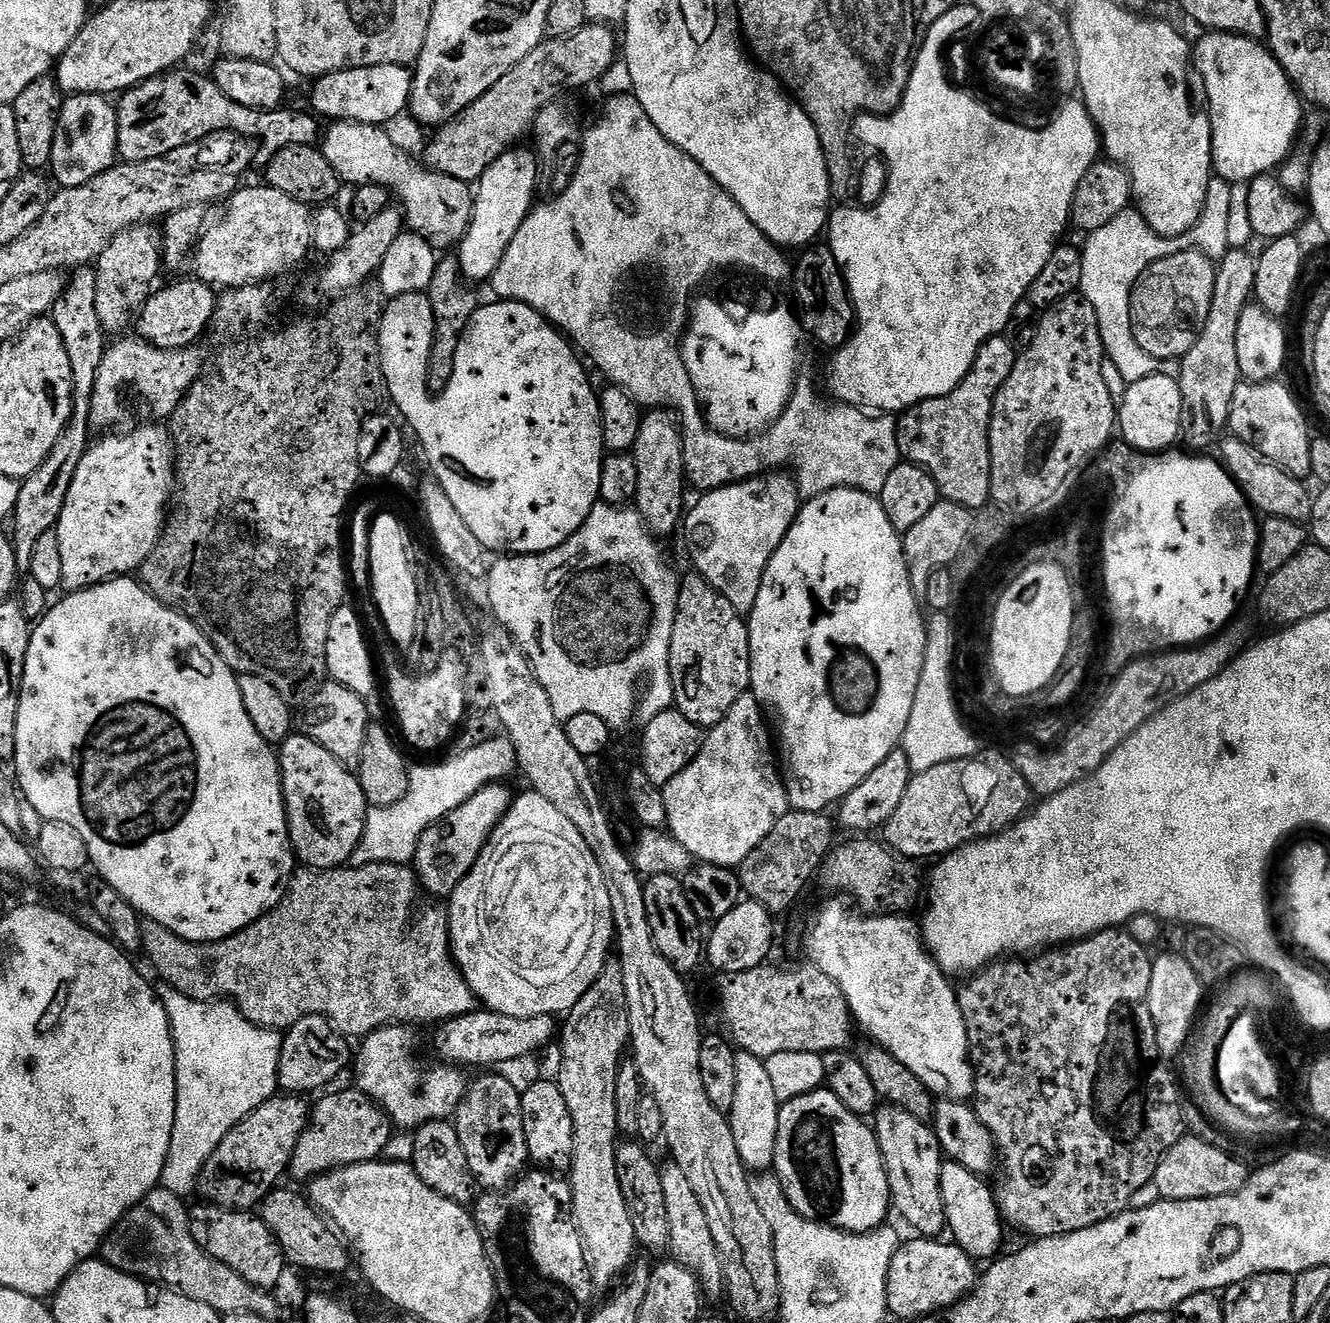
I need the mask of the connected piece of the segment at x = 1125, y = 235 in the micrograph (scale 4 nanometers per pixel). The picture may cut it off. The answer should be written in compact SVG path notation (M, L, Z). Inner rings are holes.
M1132 206L1106 222L1106 226L1087 233L1085 240L1088 241L1082 244L1080 254L1082 282L1079 291L1090 302L1090 306L1094 306L1107 363L1116 367L1116 372L1124 379L1125 385L1142 382L1142 378L1150 378L1154 374L1173 375L1173 365L1169 361L1154 358L1146 354L1142 346L1138 346L1132 329L1130 298L1132 287L1138 282L1140 275L1154 262L1181 251L1181 241L1159 236L1144 220L1144 215Z

